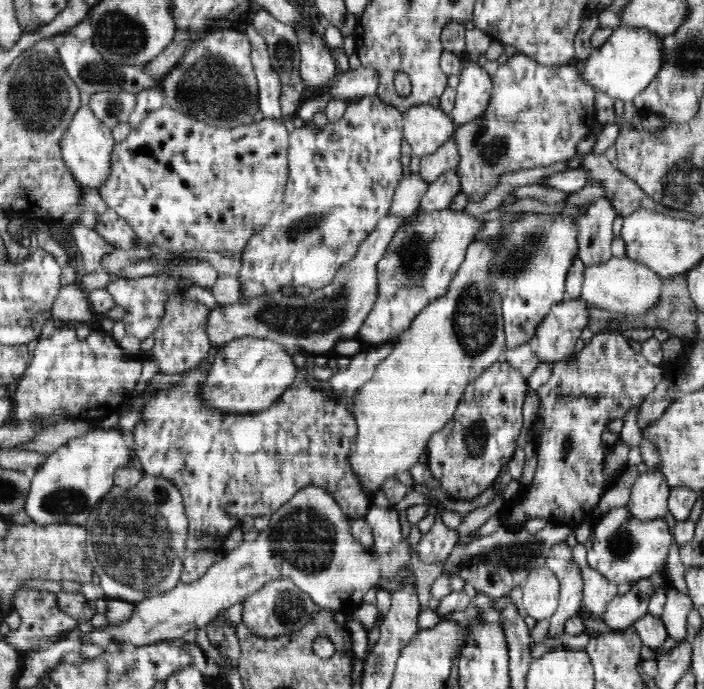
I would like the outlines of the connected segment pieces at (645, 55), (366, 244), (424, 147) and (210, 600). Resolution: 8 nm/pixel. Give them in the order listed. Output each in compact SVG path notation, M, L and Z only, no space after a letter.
M619 26L613 29L612 35L602 47L592 50L585 63L574 59L570 65L590 89L597 88L611 99L630 102L656 78L662 66L662 54L663 39L653 37L644 29Z
M388 213L383 216L378 226L360 243L355 257L338 270L333 281L319 289L312 289L309 296L293 296L290 293L272 293L260 296L248 302L240 304L224 305L212 309L211 320L208 322L208 335L210 335L211 347L221 347L240 337L254 337L255 339L268 339L284 348L300 346L305 354L333 354L333 349L340 340L357 339L357 331L368 318L373 303L376 302L376 264L384 258L384 252L388 250L389 240L396 231L397 226L406 217Z
M412 106L403 112L403 137L419 158L434 154L453 136L456 124L439 107Z
M310 485L296 491L294 496L285 502L271 515L269 527L260 531L254 542L242 542L235 550L225 553L224 558L205 570L202 578L190 584L178 584L165 595L156 595L133 604L131 615L118 623L106 623L105 626L94 627L89 635L77 631L80 644L92 643L103 649L113 651L112 644L146 646L149 643L160 642L161 639L182 638L191 635L196 628L204 628L208 622L216 618L216 614L225 607L230 608L236 602L243 602L246 596L258 592L264 584L276 580L290 580L300 590L308 593L310 599L324 609L337 609L343 612L354 612L362 603L362 597L373 587L378 587L378 580L390 578L398 574L400 568L409 565L411 552L417 548L421 531L412 527L410 536L402 538L397 547L386 555L369 551L356 541L353 534L353 520L335 501L334 495L320 487Z

